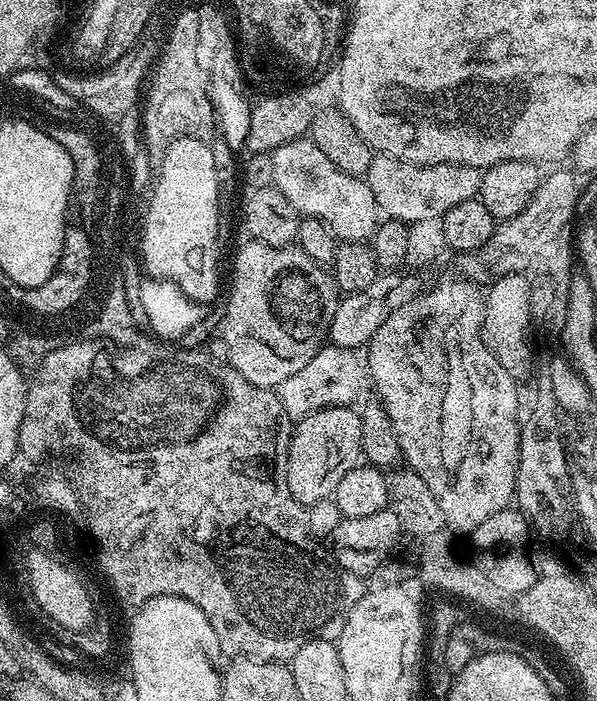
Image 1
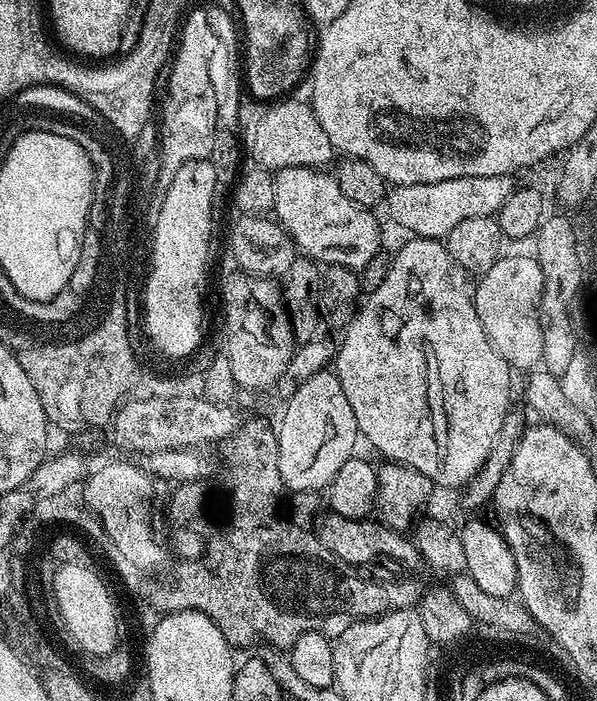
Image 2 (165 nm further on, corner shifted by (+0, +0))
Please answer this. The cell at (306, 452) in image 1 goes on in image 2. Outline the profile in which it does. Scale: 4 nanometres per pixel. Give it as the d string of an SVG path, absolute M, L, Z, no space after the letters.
M325 370L306 378L294 390L292 396L287 397L284 413L280 416L280 428L275 429L278 442L278 470L282 474L282 482L289 493L320 492L327 489L328 484L346 466L346 462L353 459L358 441L354 410L350 410L350 401L342 391L342 382L338 382L335 371Z

